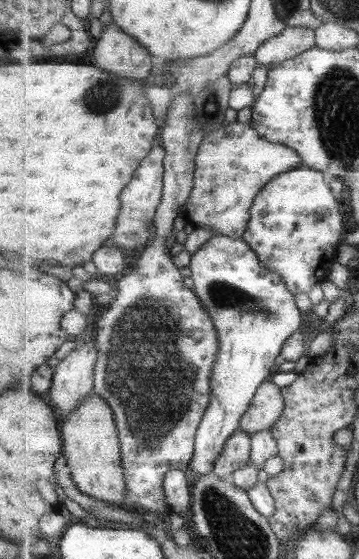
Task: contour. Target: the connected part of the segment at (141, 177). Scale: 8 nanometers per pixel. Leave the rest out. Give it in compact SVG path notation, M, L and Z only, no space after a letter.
M159 140L151 148L151 153L136 169L133 181L121 192L121 211L117 216L117 227L112 235L115 247L121 251L138 249L145 246L149 239L153 239L151 227L154 227L156 211L164 192L164 156L166 151Z

